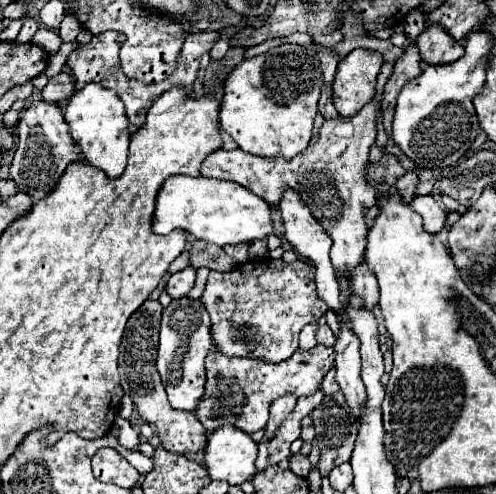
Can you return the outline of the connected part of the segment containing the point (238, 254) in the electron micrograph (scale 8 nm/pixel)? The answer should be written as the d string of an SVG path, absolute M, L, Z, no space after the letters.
M235 244L235 246L225 246L223 250L233 258L233 260L237 260L237 262L247 262L249 260L249 256L247 256L247 244Z

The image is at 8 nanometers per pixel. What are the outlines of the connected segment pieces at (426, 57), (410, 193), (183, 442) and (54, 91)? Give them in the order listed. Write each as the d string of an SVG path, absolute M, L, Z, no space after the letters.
M429 24L417 36L417 48L425 64L449 64L463 56L463 46L453 40L441 24Z
M411 168L405 176L401 176L395 184L395 188L401 192L405 203L410 203L417 196L417 186L419 186L419 168Z
M147 300L139 312L131 316L127 322L127 328L123 332L123 338L119 346L119 376L121 376L121 388L125 394L129 394L137 406L137 412L143 420L149 424L155 424L155 430L161 438L161 444L169 452L199 452L205 448L205 432L201 422L193 412L185 410L173 410L169 406L163 382L159 378L159 372L155 368L157 358L157 338L159 338L159 322L161 322L163 306L157 300Z
M59 72L57 76L51 76L47 86L43 88L43 100L59 104L61 100L67 100L73 92L75 92L73 78L67 72Z

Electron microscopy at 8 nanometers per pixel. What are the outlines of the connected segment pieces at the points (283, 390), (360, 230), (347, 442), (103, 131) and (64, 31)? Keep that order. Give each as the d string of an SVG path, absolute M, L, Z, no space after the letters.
M323 344L313 346L311 350L295 350L293 356L285 362L271 364L265 360L255 360L255 358L233 358L217 348L207 354L205 366L207 366L207 384L205 384L205 394L203 396L213 396L219 390L219 384L227 380L229 384L239 386L239 390L245 394L245 402L241 408L241 414L235 420L235 428L253 434L261 428L265 428L269 420L269 408L277 396L285 394L295 394L297 398L315 394L321 388L323 376L329 372L329 368L335 364L335 350Z
M369 102L365 104L355 116L349 119L342 118L327 120L319 130L319 142L315 146L309 146L301 152L301 162L287 162L283 158L259 158L249 152L243 152L241 148L235 150L215 150L211 156L205 158L201 166L201 176L219 178L219 180L231 180L253 194L261 196L269 204L277 204L283 188L295 188L303 202L309 206L315 220L325 228L325 232L331 236L331 260L333 268L337 270L339 284L341 284L341 300L349 300L349 284L353 278L355 268L359 262L363 262L363 252L367 244L367 224L365 224L365 210L375 204L375 188L365 182L365 166L367 166L367 154L371 144L375 142L377 134L377 114L379 104Z
M343 392L325 396L323 404L311 412L311 418L317 432L317 444L321 448L317 468L321 476L327 476L331 468L351 458L357 438L357 420L351 416L351 408L347 408Z
M87 84L83 90L77 90L69 98L65 106L65 120L69 124L75 146L83 154L83 162L107 172L111 178L123 174L129 156L129 120L123 102L115 92L103 88L101 84Z
M67 12L65 18L63 18L63 24L59 26L59 34L61 34L63 42L71 42L71 40L75 40L79 32L81 32L81 22L77 20L75 14L69 14L69 12Z

